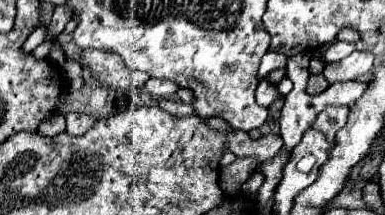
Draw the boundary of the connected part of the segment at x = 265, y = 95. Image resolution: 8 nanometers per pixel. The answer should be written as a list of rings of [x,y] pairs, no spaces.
[[[261,80],[259,86],[257,86],[257,90],[255,90],[255,98],[257,98],[257,102],[259,102],[261,106],[269,108],[275,100],[283,98],[283,94],[279,92],[279,88],[277,88],[275,84],[271,84],[271,82],[267,82],[267,80]]]

